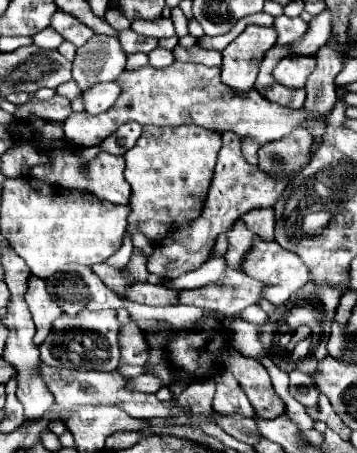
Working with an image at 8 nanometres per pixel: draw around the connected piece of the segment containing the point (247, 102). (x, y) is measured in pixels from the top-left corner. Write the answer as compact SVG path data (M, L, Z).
M171 63L165 69L155 69L151 65L145 65L136 71L124 70L117 78L116 82L121 86L122 93L115 104L107 111L96 116L89 115L83 111L80 113L72 113L63 123L63 131L65 131L65 139L69 143L75 143L77 147L91 147L91 145L99 145L107 135L115 132L119 125L123 125L125 121L137 121L141 125L183 125L183 123L193 123L193 125L201 125L205 129L213 129L219 133L225 131L233 131L233 135L237 135L241 141L243 139L253 139L259 145L265 145L269 141L277 141L281 139L285 133L289 133L291 129L301 125L303 117L311 117L311 113L307 109L289 109L289 107L281 107L277 103L269 103L263 95L259 95L259 91L245 91L245 93L237 93L231 87L225 87L221 83L221 67L207 67L201 63Z

